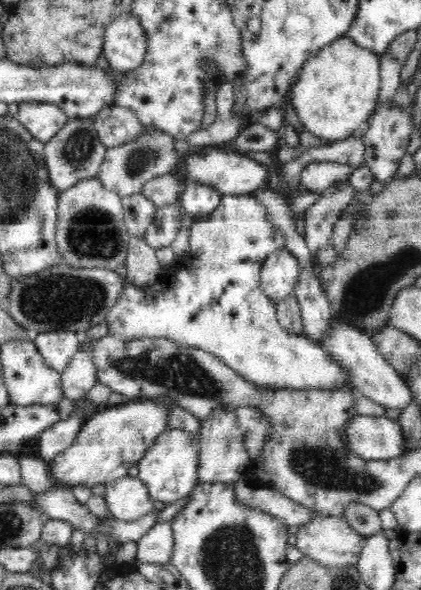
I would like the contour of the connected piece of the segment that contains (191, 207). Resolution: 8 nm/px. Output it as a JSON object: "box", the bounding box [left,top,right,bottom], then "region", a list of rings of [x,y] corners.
{"box":[179,185,222,218],"region":[[[186,185],[179,204],[188,215],[197,218],[214,212],[221,203],[222,195],[208,185]]]}

